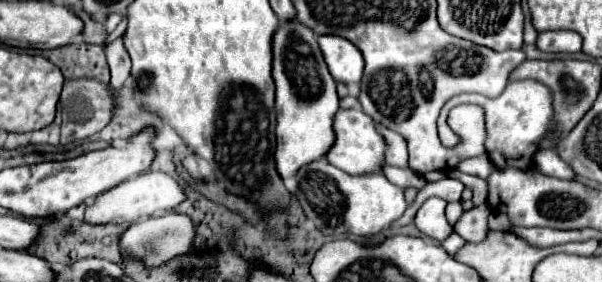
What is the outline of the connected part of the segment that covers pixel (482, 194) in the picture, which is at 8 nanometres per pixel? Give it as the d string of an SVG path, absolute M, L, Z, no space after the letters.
M457 169L447 171L445 175L451 177L451 179L461 181L465 187L469 187L469 189L473 191L473 203L475 203L475 205L481 205L481 203L487 201L487 181L485 181L485 179L475 179L475 177L465 175L465 173L457 171Z

